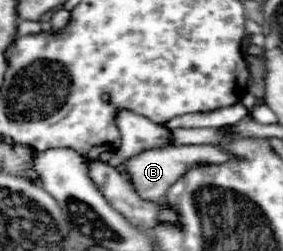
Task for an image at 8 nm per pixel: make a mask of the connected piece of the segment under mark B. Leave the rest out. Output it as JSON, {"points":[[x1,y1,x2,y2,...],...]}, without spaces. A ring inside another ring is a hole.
{"points":[[203,144,203,146,167,146,167,148,157,148,157,150,147,150,141,152,139,156,133,156,127,160,127,174,131,176,137,192,145,200,161,200,165,192,179,180,183,178,195,164,225,164,233,160,235,156,219,146]]}

